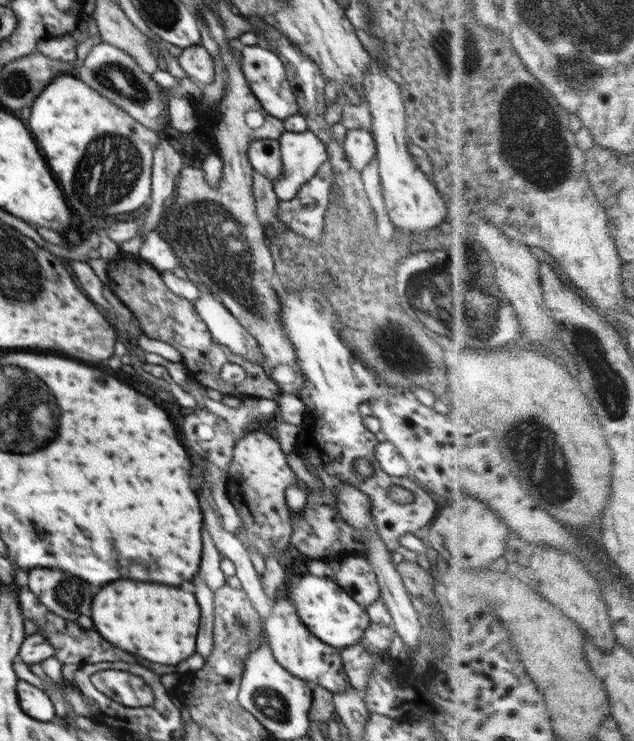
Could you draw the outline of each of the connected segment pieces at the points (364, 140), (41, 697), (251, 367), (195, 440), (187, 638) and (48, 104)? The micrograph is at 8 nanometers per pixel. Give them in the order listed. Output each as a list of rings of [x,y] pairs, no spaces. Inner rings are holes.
[[[346,130],[343,150],[350,164],[359,171],[376,157],[377,148],[372,133],[366,130]]]
[[[18,680],[15,689],[19,705],[28,716],[40,722],[48,722],[54,718],[54,705],[42,689],[22,680]]]
[[[119,252],[119,258],[107,261],[110,278],[110,290],[129,308],[134,318],[139,319],[142,332],[151,339],[162,340],[171,344],[180,352],[181,362],[188,372],[188,378],[194,378],[208,389],[216,389],[223,395],[236,397],[259,397],[276,400],[282,394],[277,382],[272,380],[262,366],[254,364],[239,354],[234,354],[227,346],[212,339],[207,324],[202,320],[193,302],[172,293],[160,272],[140,256]],[[226,362],[234,362],[246,372],[246,377],[236,385],[229,385],[220,377],[220,370]]]
[[[204,406],[196,407],[192,410],[190,416],[184,418],[182,424],[182,432],[186,436],[186,442],[192,450],[196,450],[200,456],[204,456],[206,460],[210,460],[218,468],[226,471],[233,459],[233,448],[235,447],[235,439],[231,432],[228,422],[222,416],[212,411],[212,408],[206,409]]]
[[[134,580],[112,582],[94,596],[90,618],[108,642],[156,664],[180,666],[196,652],[200,606],[190,592],[172,586]]]
[[[58,76],[34,102],[27,128],[38,140],[37,145],[60,182],[66,204],[76,212],[84,216],[112,216],[120,212],[134,212],[151,201],[153,152],[160,135],[136,122],[123,108],[100,96],[96,90],[88,88],[86,82],[74,76]]]

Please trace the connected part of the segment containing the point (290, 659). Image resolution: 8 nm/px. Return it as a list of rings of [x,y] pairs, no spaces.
[[[284,585],[275,600],[270,616],[264,621],[264,634],[267,637],[276,662],[286,672],[296,676],[298,680],[304,680],[307,685],[323,686],[326,690],[333,692],[333,694],[347,689],[350,687],[350,682],[348,676],[343,671],[341,661],[342,649],[327,645],[308,630],[308,627],[296,614],[294,604],[290,602],[290,598],[288,598],[285,592],[287,589],[288,586]]]

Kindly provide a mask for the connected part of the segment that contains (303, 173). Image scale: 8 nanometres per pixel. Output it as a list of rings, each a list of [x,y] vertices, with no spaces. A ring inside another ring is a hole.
[[[311,131],[282,132],[278,138],[280,155],[282,156],[283,173],[272,180],[273,190],[278,201],[290,201],[297,196],[298,190],[318,172],[320,165],[330,159],[325,144]]]

